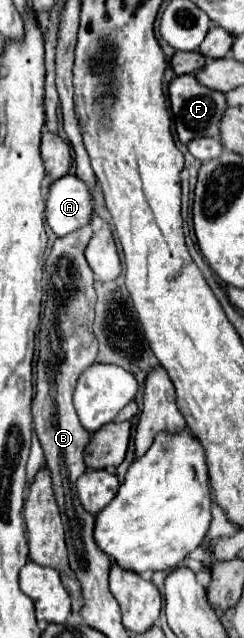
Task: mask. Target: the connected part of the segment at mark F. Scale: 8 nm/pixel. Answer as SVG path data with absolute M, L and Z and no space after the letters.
M193 74L185 76L175 76L169 82L169 100L171 100L171 110L175 116L175 130L179 134L181 144L189 144L195 138L205 138L205 136L219 136L219 122L221 116L227 110L227 100L223 92L205 88L195 80Z

